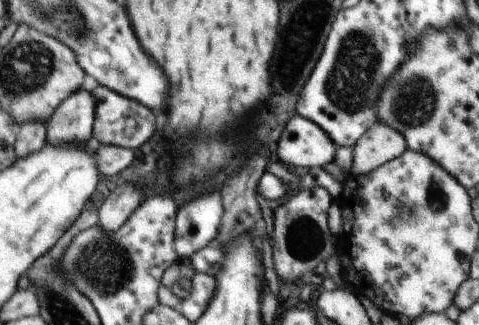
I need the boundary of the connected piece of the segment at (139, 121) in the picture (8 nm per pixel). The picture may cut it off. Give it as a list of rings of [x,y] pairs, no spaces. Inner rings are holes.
[[[100,85],[96,86],[91,94],[94,94],[96,106],[93,140],[96,138],[100,142],[98,145],[112,144],[112,146],[136,150],[140,144],[144,144],[146,140],[150,140],[154,136],[156,120],[154,120],[154,114],[146,106],[142,106],[130,98],[124,98],[124,96],[116,94],[116,91],[112,92],[108,88],[102,88]]]

